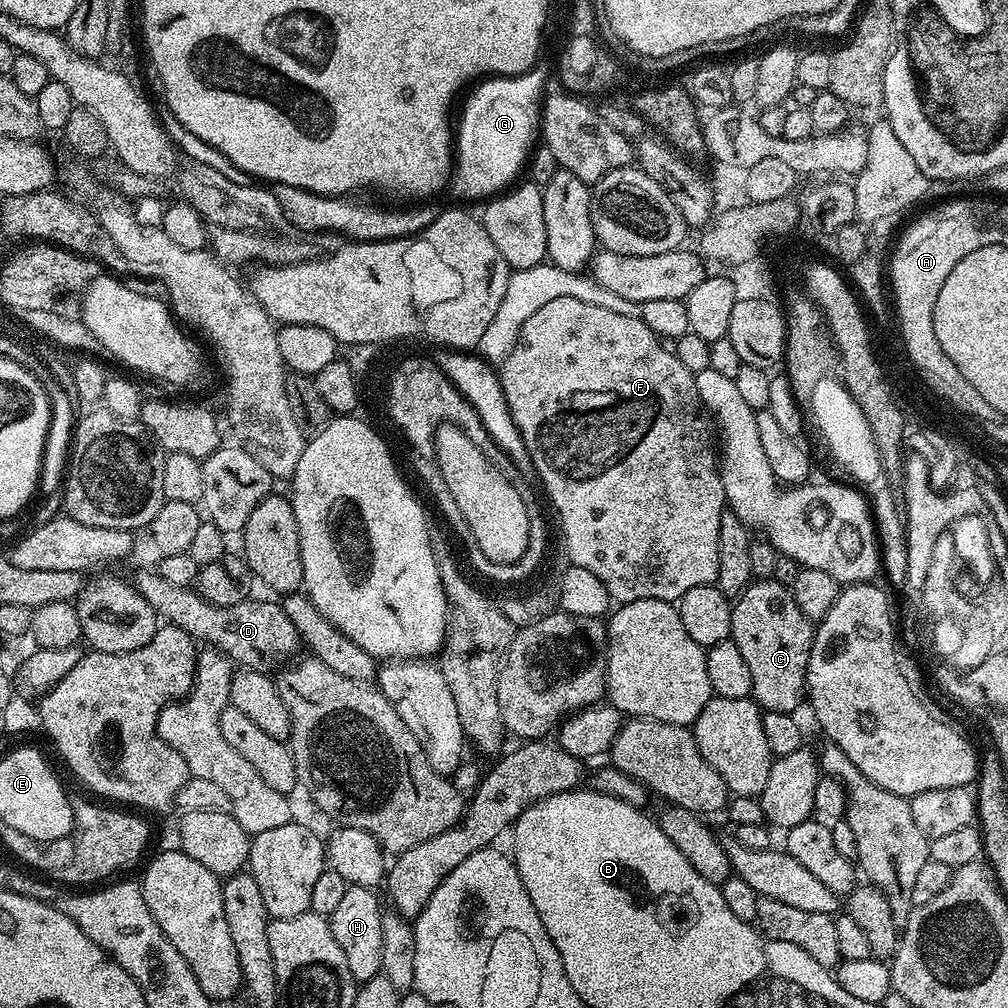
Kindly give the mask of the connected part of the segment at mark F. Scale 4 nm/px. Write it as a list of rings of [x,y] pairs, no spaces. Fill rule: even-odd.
[[[554,298],[554,302],[546,302],[542,310],[526,318],[526,326],[522,326],[520,337],[512,352],[504,359],[498,375],[510,414],[522,434],[522,442],[526,442],[535,475],[540,475],[544,492],[548,495],[549,502],[556,507],[560,532],[564,535],[564,548],[568,551],[572,564],[582,566],[582,570],[590,570],[590,574],[602,578],[602,586],[606,586],[609,597],[617,605],[629,604],[635,600],[676,602],[682,594],[686,594],[686,590],[694,590],[694,586],[716,583],[720,569],[718,530],[722,514],[726,511],[726,501],[714,432],[713,429],[712,432],[708,429],[709,417],[701,405],[695,375],[686,370],[682,362],[678,362],[675,351],[655,336],[646,322],[642,322],[639,316],[626,318],[626,314],[614,314],[614,310],[602,310],[602,306],[578,302],[578,298]]]

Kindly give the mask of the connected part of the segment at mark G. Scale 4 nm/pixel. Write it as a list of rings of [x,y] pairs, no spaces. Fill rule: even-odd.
[[[531,68],[520,76],[497,76],[500,84],[481,79],[467,93],[468,101],[460,120],[458,116],[458,131],[454,136],[454,184],[456,180],[457,190],[466,199],[483,201],[503,193],[517,179],[515,176],[525,171],[542,124],[542,68]]]

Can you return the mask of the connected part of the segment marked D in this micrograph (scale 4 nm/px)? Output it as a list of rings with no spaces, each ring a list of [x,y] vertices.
[[[159,570],[140,572],[136,577],[131,577],[130,583],[136,587],[138,594],[142,594],[142,598],[146,598],[146,602],[150,602],[161,621],[186,630],[186,634],[190,634],[197,642],[205,640],[205,645],[224,653],[237,665],[259,669],[261,666],[268,666],[264,664],[271,660],[288,662],[297,655],[295,652],[302,648],[298,630],[294,628],[294,623],[290,622],[279,603],[271,604],[268,600],[245,598],[234,606],[220,608],[202,598],[200,593],[191,587],[183,588],[166,582]]]

